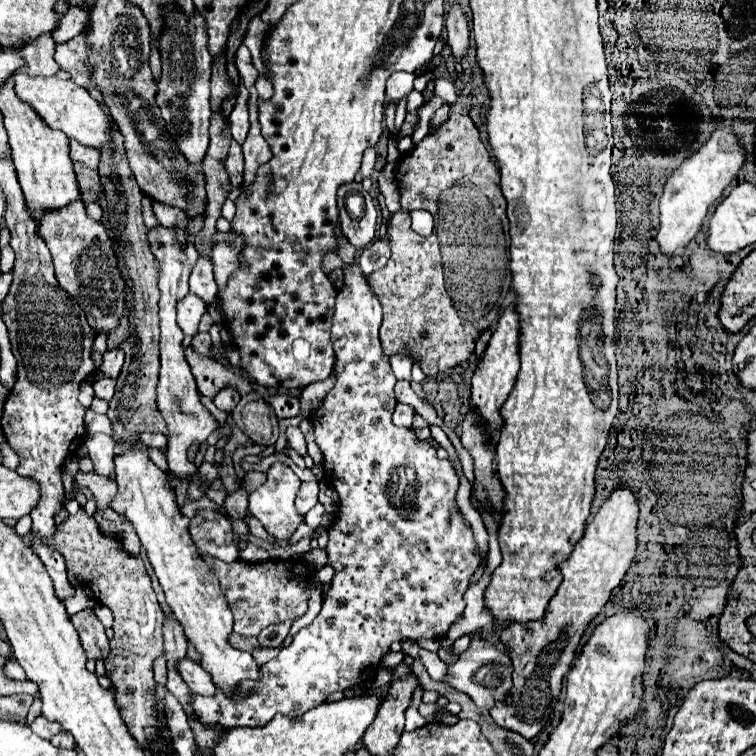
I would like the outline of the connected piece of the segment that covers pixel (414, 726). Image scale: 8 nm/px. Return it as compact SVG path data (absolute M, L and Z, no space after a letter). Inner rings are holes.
M417 686L413 692L413 698L411 698L411 705L405 711L405 731L415 731L427 723L427 720L418 712L421 696L423 696L423 686Z

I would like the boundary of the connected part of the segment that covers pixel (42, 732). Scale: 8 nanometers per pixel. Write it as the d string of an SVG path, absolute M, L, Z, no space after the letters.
M37 716L35 722L31 724L31 730L33 730L37 736L49 740L51 736L55 736L55 734L61 730L61 724L59 724L59 722L51 722L51 720L43 720L43 716Z

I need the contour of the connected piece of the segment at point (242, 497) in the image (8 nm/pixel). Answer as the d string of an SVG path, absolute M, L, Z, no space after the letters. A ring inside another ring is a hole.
M240 488L225 500L225 508L229 516L235 519L243 519L246 517L248 507L248 493L245 489Z

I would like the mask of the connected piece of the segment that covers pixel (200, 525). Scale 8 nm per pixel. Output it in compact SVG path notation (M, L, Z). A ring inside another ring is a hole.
M201 510L191 518L189 534L197 544L197 550L215 554L223 562L233 562L237 558L237 548L233 544L231 522L213 510Z

